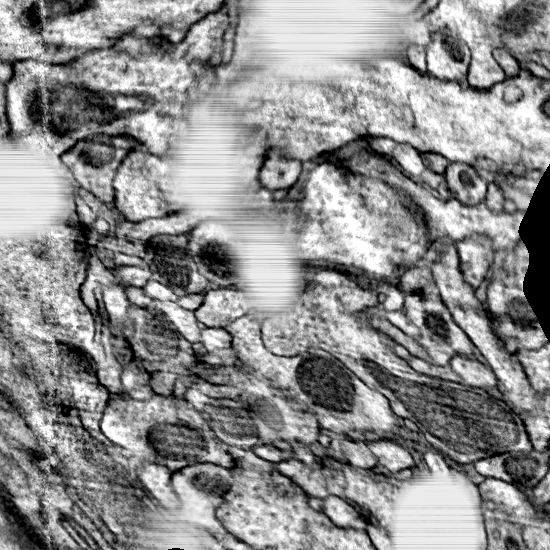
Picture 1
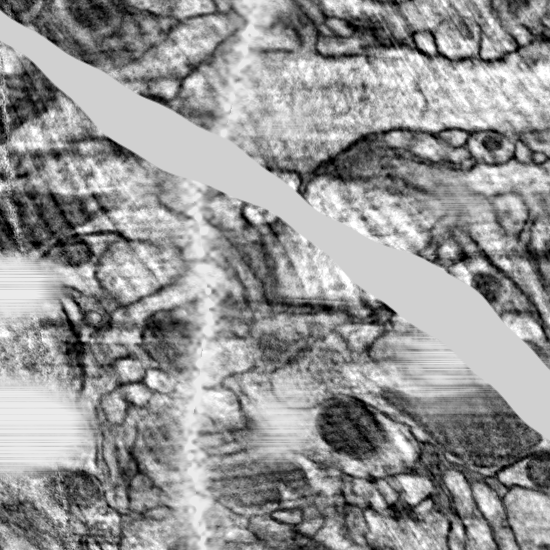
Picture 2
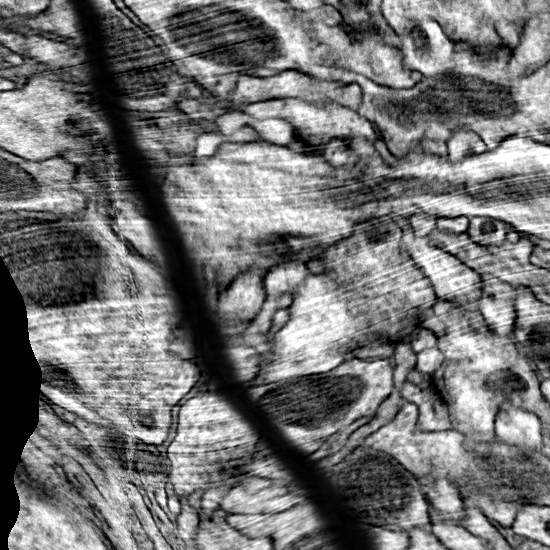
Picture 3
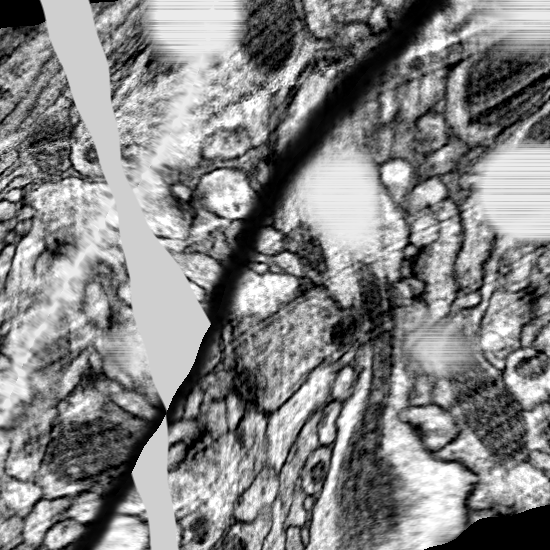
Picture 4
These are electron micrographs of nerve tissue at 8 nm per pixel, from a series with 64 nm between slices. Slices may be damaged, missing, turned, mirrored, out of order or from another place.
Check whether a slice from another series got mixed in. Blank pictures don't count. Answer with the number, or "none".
none

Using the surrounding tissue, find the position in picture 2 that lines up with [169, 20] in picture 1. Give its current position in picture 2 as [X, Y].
[158, 78]

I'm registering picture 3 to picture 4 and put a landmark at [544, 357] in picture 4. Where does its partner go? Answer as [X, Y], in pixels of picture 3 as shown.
[414, 31]

